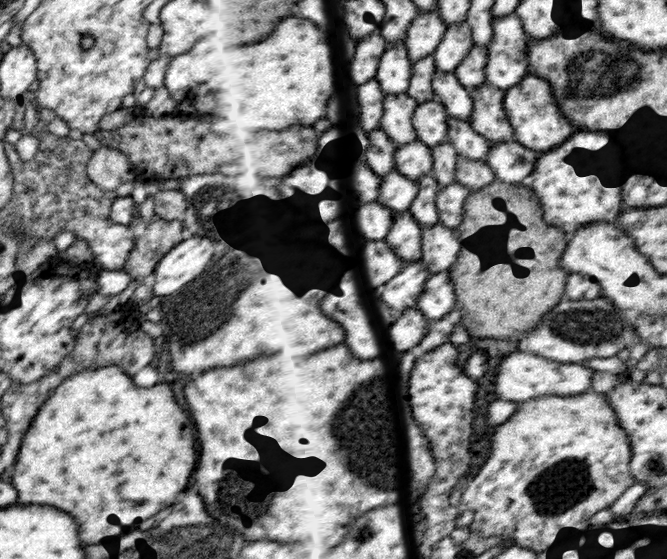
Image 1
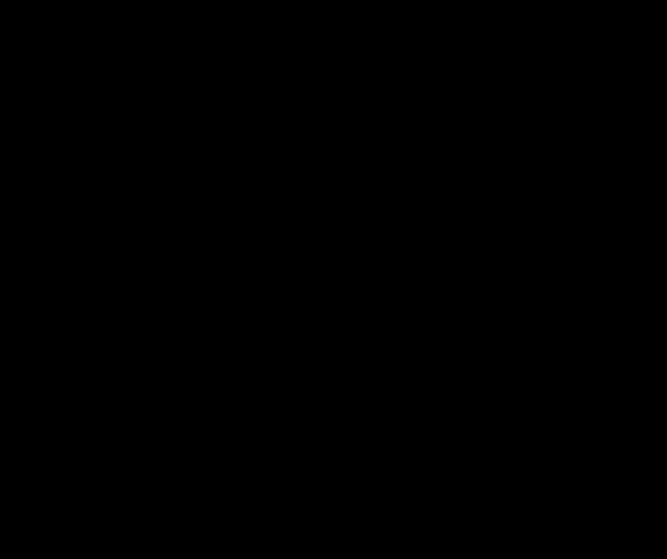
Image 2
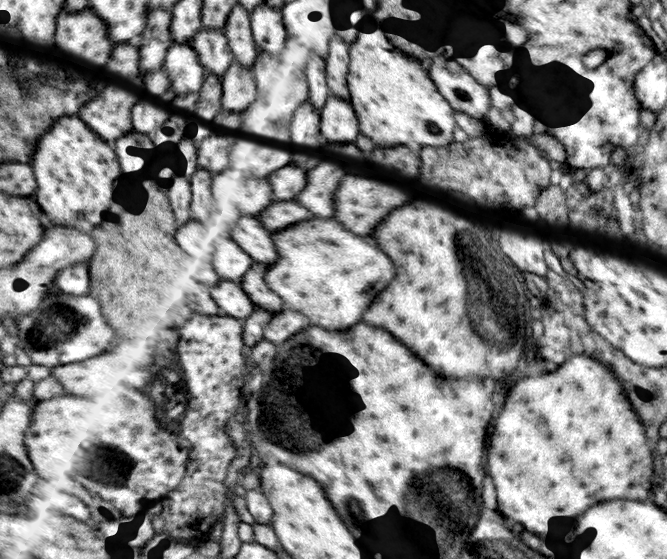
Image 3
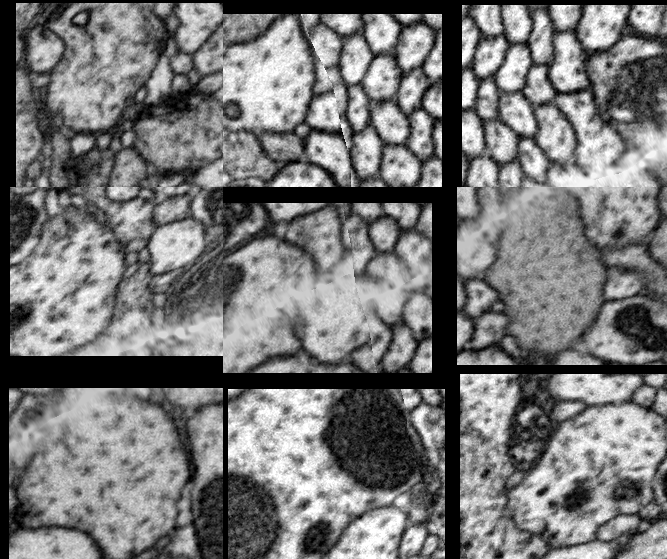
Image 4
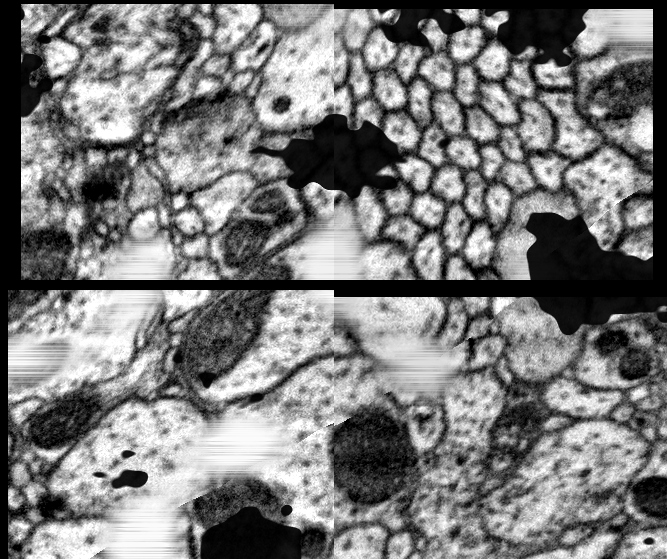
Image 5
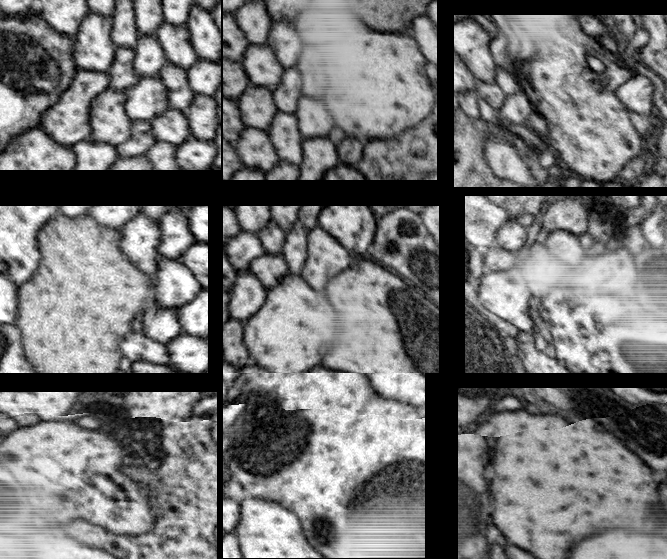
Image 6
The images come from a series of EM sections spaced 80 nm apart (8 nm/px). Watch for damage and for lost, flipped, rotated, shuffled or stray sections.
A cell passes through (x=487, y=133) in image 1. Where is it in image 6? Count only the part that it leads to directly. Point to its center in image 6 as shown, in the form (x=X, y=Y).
(x=111, y=125)

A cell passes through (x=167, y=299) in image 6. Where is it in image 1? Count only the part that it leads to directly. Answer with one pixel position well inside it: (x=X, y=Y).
(x=437, y=241)

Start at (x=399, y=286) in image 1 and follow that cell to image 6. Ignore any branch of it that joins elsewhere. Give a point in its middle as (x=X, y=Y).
(x=202, y=315)

